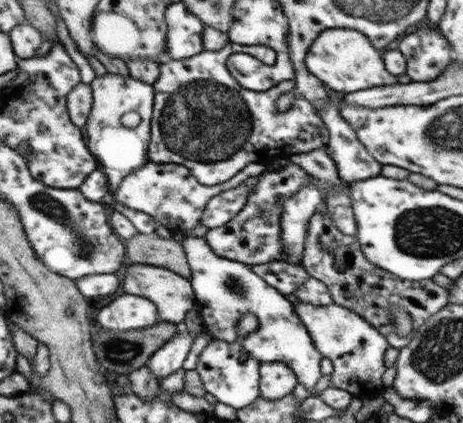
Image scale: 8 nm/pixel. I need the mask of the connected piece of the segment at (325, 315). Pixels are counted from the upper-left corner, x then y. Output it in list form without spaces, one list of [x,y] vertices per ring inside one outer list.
[[[301,301],[293,303],[293,306],[316,350],[332,362],[331,386],[349,392],[362,401],[383,396],[386,391],[383,377],[387,371],[384,356],[390,347],[388,341],[366,319],[337,303],[324,306]]]

